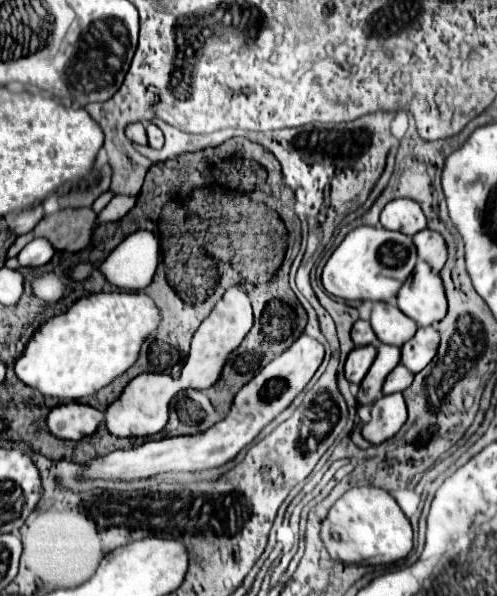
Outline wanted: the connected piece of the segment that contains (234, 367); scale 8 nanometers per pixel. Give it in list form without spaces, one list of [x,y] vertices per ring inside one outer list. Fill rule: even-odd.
[[[278,268],[278,272],[272,276],[272,280],[268,280],[266,284],[254,284],[252,286],[252,306],[254,306],[254,326],[252,330],[248,332],[248,336],[244,338],[242,346],[232,352],[232,356],[228,358],[224,370],[222,370],[222,376],[220,380],[208,388],[208,390],[202,390],[204,394],[204,402],[198,400],[198,408],[202,408],[202,418],[198,418],[200,422],[192,422],[192,424],[186,424],[180,420],[180,412],[178,412],[178,400],[174,400],[174,406],[172,406],[172,412],[170,412],[170,420],[168,424],[164,426],[164,436],[182,436],[182,434],[198,434],[198,432],[204,432],[208,430],[210,426],[214,426],[216,422],[220,422],[230,406],[232,406],[232,400],[234,400],[234,394],[244,386],[248,384],[252,378],[246,378],[246,374],[254,376],[258,374],[274,356],[280,356],[284,350],[290,348],[290,344],[304,332],[304,326],[306,326],[306,312],[302,308],[302,304],[298,302],[296,294],[292,292],[290,284],[288,284],[288,272],[290,268]]]

